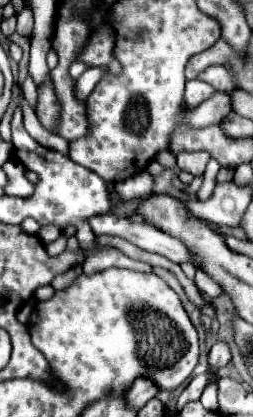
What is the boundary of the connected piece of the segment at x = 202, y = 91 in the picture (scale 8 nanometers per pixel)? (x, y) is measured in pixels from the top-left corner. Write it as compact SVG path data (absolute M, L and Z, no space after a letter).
M187 82L185 86L185 102L187 106L199 106L203 100L211 98L217 90L207 82Z

